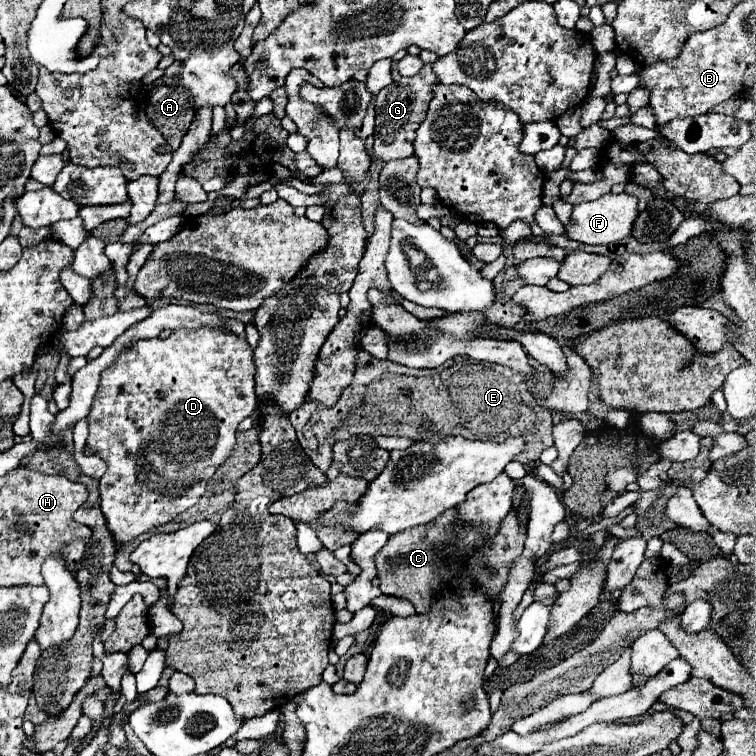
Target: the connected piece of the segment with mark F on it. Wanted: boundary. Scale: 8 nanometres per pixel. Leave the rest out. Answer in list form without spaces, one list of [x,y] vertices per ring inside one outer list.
[[[626,192],[622,194],[604,194],[598,200],[588,200],[578,206],[574,206],[572,216],[570,216],[570,226],[566,228],[566,236],[570,240],[578,240],[584,244],[612,244],[618,240],[624,240],[630,236],[634,228],[634,220],[638,216],[638,198],[630,196]]]

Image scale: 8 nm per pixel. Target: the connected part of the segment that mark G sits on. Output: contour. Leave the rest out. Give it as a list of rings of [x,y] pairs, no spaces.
[[[424,64],[424,68],[412,76],[402,78],[400,82],[392,82],[390,86],[382,88],[376,96],[376,130],[374,130],[374,156],[380,162],[392,162],[392,160],[404,160],[412,156],[412,142],[414,132],[422,124],[428,102],[432,100],[432,84],[438,82],[436,74],[432,72],[432,64]]]

